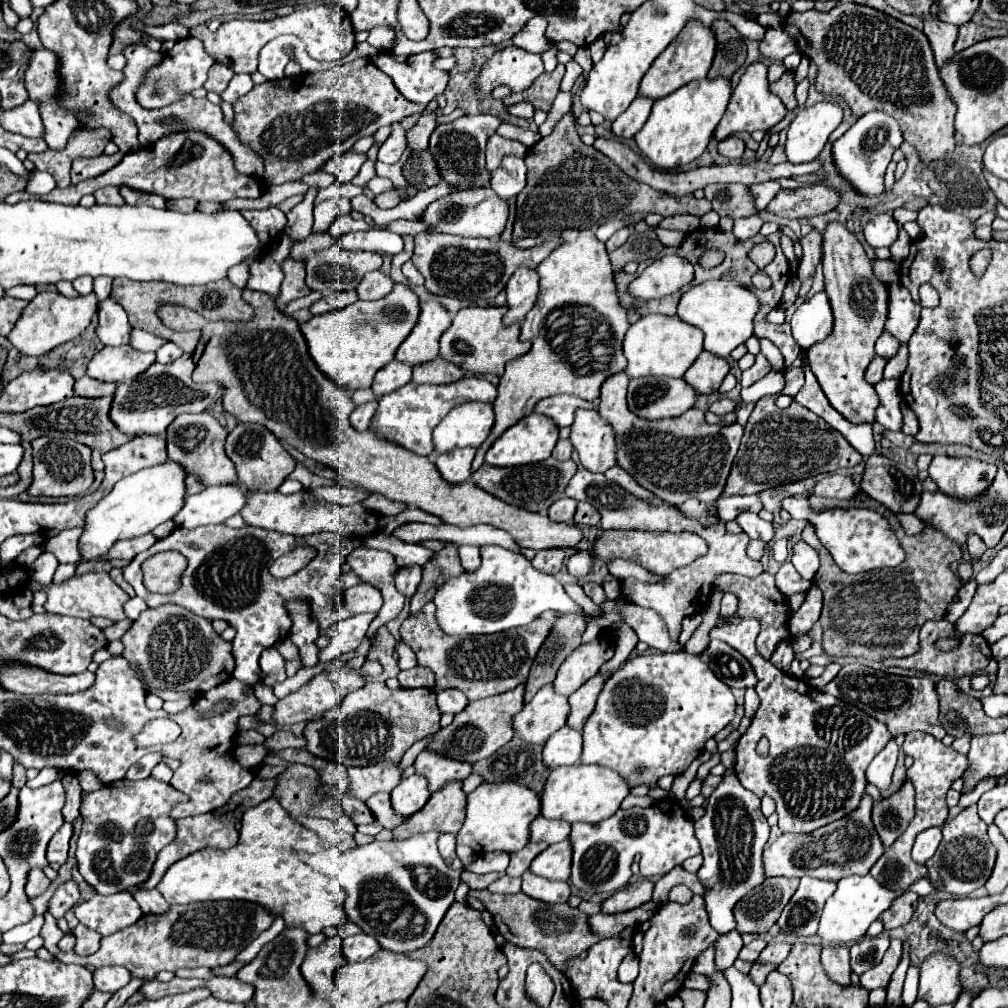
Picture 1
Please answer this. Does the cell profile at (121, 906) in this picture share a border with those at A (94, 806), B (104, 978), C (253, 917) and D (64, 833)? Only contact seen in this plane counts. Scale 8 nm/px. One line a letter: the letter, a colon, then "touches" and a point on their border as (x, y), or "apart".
A: touches (114, 893)
B: apart
C: touches (123, 928)
D: apart

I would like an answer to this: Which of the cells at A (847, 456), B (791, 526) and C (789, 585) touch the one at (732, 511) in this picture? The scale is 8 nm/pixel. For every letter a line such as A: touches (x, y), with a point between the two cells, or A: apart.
A: touches (740, 495)
B: apart
C: apart

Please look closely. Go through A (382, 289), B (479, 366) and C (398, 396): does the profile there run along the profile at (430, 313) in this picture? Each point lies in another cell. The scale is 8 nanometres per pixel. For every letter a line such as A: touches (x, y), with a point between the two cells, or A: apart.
A: apart
B: touches (442, 333)
C: apart

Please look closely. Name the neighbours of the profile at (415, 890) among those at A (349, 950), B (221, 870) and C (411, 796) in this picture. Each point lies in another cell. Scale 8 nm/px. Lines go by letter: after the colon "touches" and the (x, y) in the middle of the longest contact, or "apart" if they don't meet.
A: touches (373, 937)
B: touches (338, 868)
C: apart

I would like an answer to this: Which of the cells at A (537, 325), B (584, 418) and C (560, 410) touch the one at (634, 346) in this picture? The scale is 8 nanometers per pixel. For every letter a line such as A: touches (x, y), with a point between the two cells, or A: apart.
A: touches (622, 348)
B: apart
C: apart

